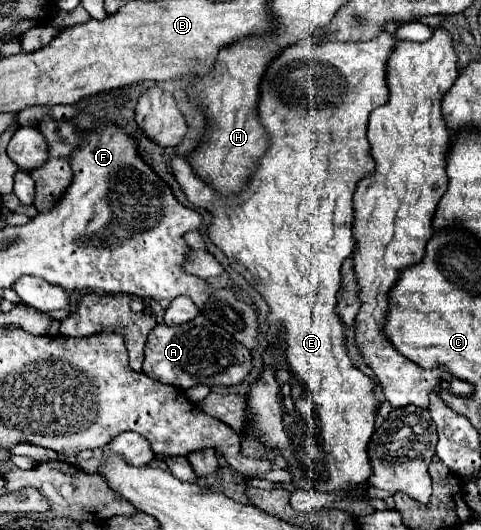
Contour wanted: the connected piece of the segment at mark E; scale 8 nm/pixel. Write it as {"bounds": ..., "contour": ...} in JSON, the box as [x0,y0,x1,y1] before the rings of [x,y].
{"bounds":[171,31,395,499],"contour":[[[381,31],[375,39],[371,41],[357,41],[357,43],[339,43],[339,41],[331,41],[331,43],[315,43],[311,39],[307,41],[301,41],[297,45],[291,45],[287,47],[285,51],[281,51],[281,57],[277,57],[263,81],[261,81],[261,99],[259,99],[259,119],[263,123],[263,127],[267,129],[269,133],[269,149],[267,153],[263,155],[261,159],[261,165],[259,169],[255,171],[253,179],[247,183],[247,191],[243,191],[241,195],[233,195],[231,197],[225,197],[221,199],[207,183],[203,183],[195,173],[191,175],[191,167],[187,163],[187,155],[177,155],[171,159],[171,167],[173,167],[173,175],[177,179],[177,183],[181,185],[183,193],[187,195],[187,199],[199,207],[199,209],[205,209],[213,215],[207,231],[209,231],[209,239],[225,253],[229,265],[241,275],[245,277],[257,291],[259,295],[265,299],[265,303],[269,305],[269,315],[267,315],[267,355],[263,357],[263,371],[261,371],[261,377],[251,385],[249,393],[245,395],[247,399],[247,411],[249,411],[249,419],[247,419],[247,427],[243,429],[241,433],[241,451],[243,455],[247,457],[253,457],[253,459],[273,459],[275,455],[281,455],[285,461],[287,461],[287,471],[291,473],[291,483],[299,489],[315,489],[315,491],[353,491],[357,489],[357,499],[367,499],[365,495],[367,493],[361,493],[361,489],[367,489],[367,481],[371,477],[371,463],[369,463],[369,455],[367,455],[367,445],[371,441],[371,435],[375,433],[375,421],[377,421],[377,411],[381,407],[381,399],[373,397],[373,389],[375,389],[375,381],[371,377],[367,377],[365,373],[357,371],[349,357],[347,357],[347,351],[345,351],[345,345],[343,345],[343,325],[339,321],[339,317],[335,315],[335,305],[337,305],[337,289],[341,287],[341,265],[343,261],[353,253],[353,193],[355,193],[355,187],[357,183],[367,177],[369,173],[373,173],[375,169],[375,163],[373,163],[373,157],[371,157],[371,145],[367,141],[367,117],[373,109],[377,109],[379,105],[385,105],[387,99],[389,99],[389,89],[387,89],[387,83],[385,83],[385,63],[393,51],[393,45],[395,45],[395,39],[391,37],[391,33],[387,31]]]}

